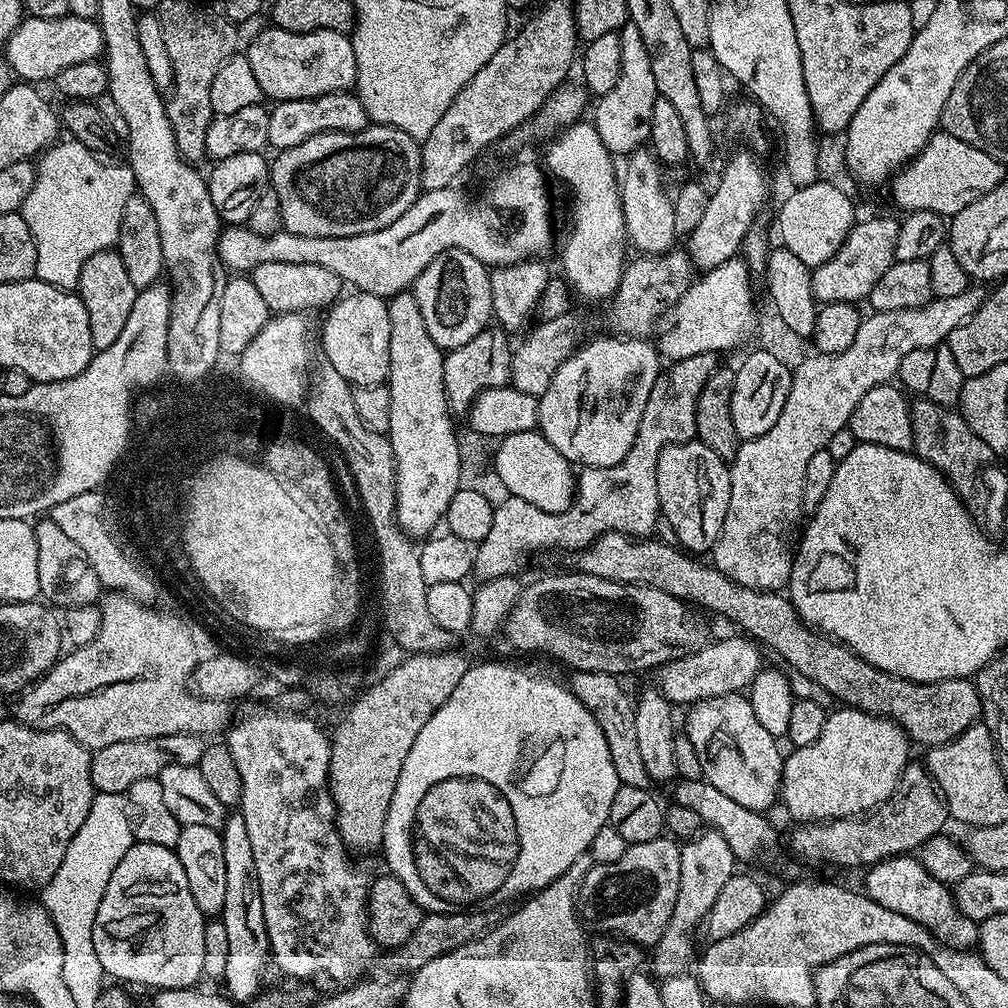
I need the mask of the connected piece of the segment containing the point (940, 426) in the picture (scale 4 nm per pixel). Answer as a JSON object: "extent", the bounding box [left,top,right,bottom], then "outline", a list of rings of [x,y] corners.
{"extent":[910,397,993,498],"outline":[[[927,397],[915,399],[910,406],[911,426],[913,434],[913,451],[936,470],[943,473],[948,483],[962,498],[972,496],[974,472],[988,460],[993,453],[984,439],[979,438],[974,430],[970,429],[964,416],[959,411],[938,406]]]}

